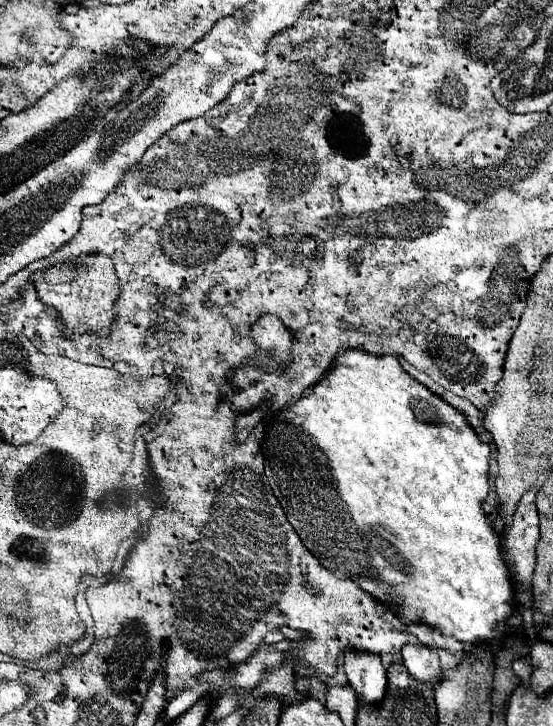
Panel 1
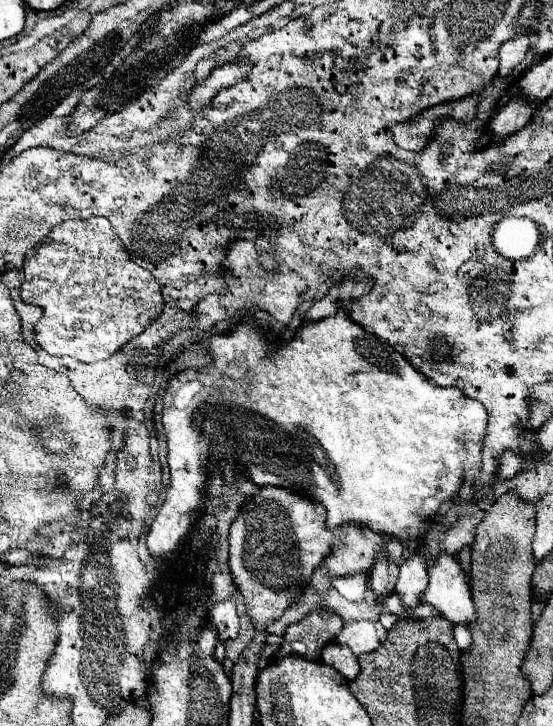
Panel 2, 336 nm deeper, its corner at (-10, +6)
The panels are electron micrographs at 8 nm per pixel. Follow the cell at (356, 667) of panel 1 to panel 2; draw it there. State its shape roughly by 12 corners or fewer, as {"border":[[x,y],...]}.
{"border":[[380,553],[370,577],[376,595],[394,593],[398,565]]}

